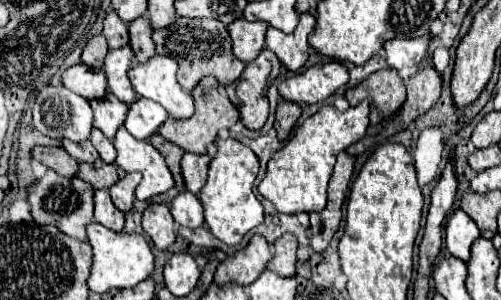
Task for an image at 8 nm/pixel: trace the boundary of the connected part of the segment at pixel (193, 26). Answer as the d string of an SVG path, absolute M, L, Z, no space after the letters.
M178 18L174 24L162 30L154 30L156 52L162 56L170 56L178 62L178 82L184 90L192 92L194 86L206 78L214 76L220 86L228 86L240 78L244 70L244 62L234 58L230 46L230 34L226 26L218 20L210 18Z

